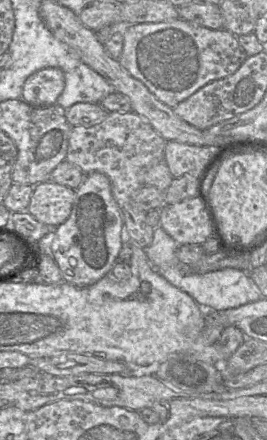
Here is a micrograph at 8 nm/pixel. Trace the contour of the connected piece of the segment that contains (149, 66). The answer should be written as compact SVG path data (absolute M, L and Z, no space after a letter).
M182 19L127 26L123 37L121 66L171 108L206 84L233 74L247 59L237 36L226 29L209 29Z

